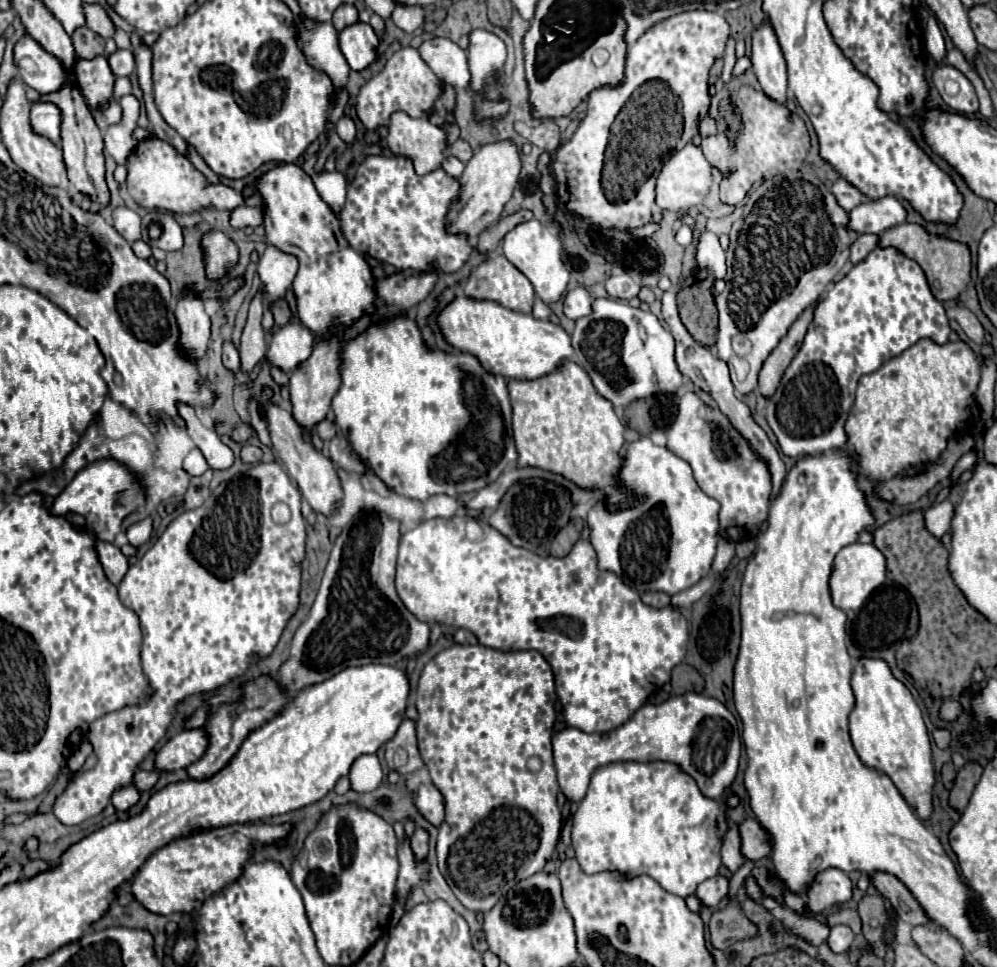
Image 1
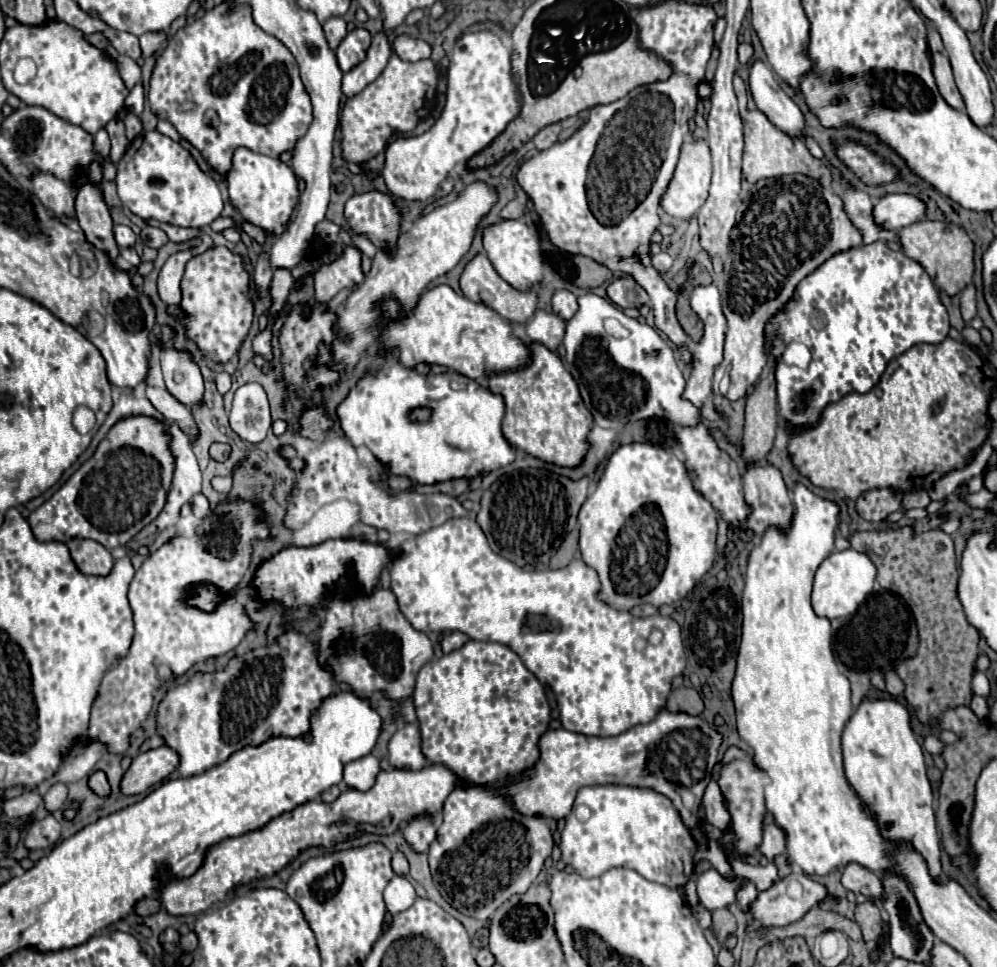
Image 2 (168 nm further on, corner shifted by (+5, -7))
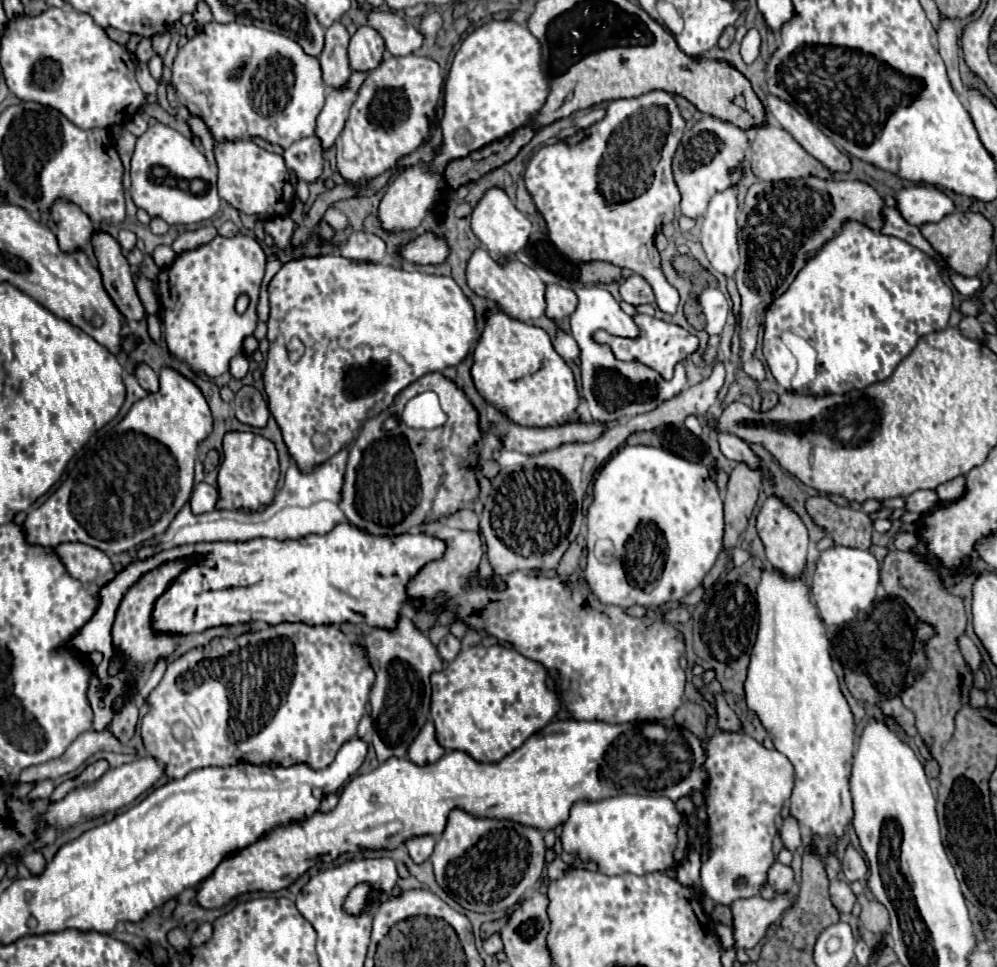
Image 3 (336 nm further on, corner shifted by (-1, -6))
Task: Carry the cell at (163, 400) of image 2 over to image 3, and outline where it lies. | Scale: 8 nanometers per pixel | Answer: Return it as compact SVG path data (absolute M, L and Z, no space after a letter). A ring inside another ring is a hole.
M136 364L134 376L136 376L136 380L140 382L140 386L144 390L148 390L148 392L156 392L158 390L158 376L156 376L156 372L150 366Z

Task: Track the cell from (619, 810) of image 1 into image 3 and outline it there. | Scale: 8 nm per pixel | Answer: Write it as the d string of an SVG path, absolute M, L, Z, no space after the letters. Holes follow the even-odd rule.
M620 794L600 802L576 802L570 810L570 818L564 822L560 840L566 852L576 854L580 860L592 860L604 874L648 874L660 872L676 864L674 852L678 844L678 832L684 826L684 816L676 810L674 802L664 796L638 796Z

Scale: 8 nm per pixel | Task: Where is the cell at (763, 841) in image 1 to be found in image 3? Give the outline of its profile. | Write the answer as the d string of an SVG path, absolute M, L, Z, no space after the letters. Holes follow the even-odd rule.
M788 816L784 820L784 824L780 828L780 836L782 836L784 846L788 850L792 850L792 852L802 844L802 840L800 840L800 824L798 824L798 820L794 816Z

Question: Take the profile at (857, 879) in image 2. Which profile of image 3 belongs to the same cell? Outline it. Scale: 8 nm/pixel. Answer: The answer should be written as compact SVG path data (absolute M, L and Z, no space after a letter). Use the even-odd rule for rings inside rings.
M848 844L846 852L844 852L842 872L844 872L844 876L846 876L848 882L866 880L866 862L864 862L862 854L860 854L852 844Z

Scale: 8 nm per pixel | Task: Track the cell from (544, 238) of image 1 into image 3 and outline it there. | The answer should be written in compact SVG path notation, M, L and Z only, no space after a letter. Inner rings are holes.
M492 186L484 192L484 196L478 200L478 204L472 210L472 232L488 248L488 252L494 260L504 262L508 258L508 254L516 254L518 250L528 246L528 236L532 232L532 224L514 206L514 202L508 198L508 194L502 188Z

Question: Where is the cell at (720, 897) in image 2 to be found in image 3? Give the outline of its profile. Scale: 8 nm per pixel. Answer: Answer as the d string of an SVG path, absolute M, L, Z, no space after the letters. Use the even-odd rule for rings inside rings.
M718 732L708 740L704 768L708 772L704 806L708 812L710 856L700 870L701 889L716 904L730 906L734 898L758 896L760 886L766 884L766 874L774 864L774 818L790 800L794 768L776 748L764 748L748 734L728 732Z

